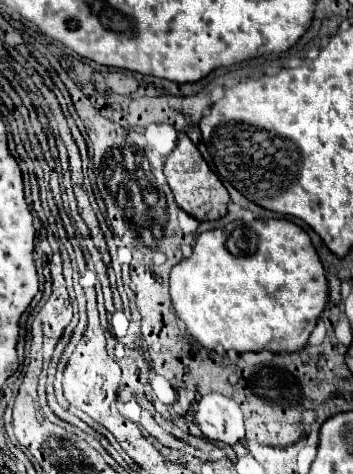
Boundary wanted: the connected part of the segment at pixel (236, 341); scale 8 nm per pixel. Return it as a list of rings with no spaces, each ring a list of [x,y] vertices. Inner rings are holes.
[[[253,220],[231,222],[225,228],[203,232],[197,238],[191,258],[171,270],[171,300],[175,314],[185,322],[187,332],[203,346],[213,350],[221,344],[235,352],[295,352],[307,344],[319,316],[329,302],[329,286],[323,264],[313,248],[309,234],[291,220]]]

